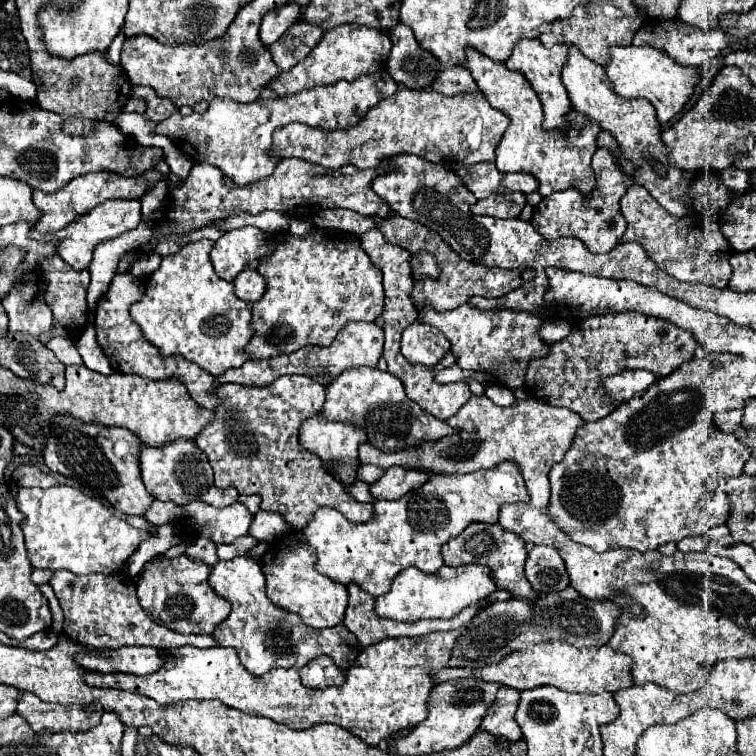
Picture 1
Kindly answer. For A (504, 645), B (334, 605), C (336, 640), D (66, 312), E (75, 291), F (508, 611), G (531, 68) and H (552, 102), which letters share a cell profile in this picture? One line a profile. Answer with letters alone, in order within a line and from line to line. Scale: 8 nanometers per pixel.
A F
B
C
D E
G H

